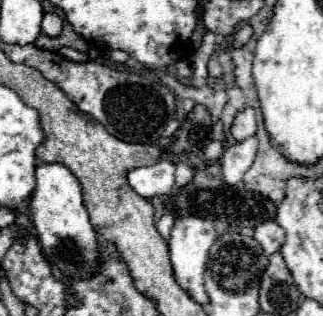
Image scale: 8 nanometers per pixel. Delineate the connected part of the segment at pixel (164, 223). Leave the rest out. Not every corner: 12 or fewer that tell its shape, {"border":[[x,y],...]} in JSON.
{"border":[[163,214],[157,222],[159,234],[167,240],[173,226],[173,216]]}

